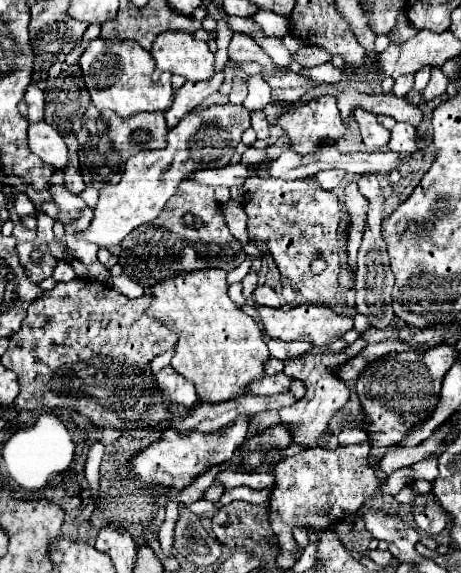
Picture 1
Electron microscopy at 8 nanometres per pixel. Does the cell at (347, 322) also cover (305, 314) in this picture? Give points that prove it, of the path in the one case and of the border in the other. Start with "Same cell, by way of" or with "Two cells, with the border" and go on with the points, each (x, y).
Same cell, by way of (324, 324)

